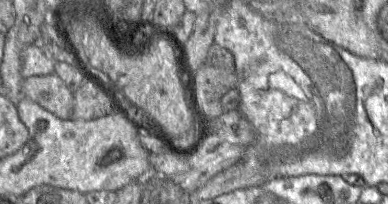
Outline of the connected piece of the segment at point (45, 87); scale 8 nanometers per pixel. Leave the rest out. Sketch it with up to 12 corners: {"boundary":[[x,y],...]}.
{"boundary":[[56,74],[23,78],[21,94],[71,119],[73,92]]}

